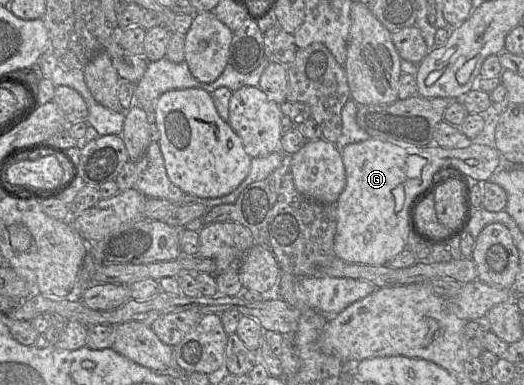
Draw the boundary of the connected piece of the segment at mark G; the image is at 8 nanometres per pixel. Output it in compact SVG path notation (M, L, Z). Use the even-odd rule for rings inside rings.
M370 137L366 141L352 143L343 148L342 158L347 183L338 200L338 228L334 252L340 260L362 265L385 265L409 245L409 239L412 237L412 206L419 196L434 185L444 170L457 169L467 174L472 183L484 183L502 166L507 165L494 146L470 141L462 148L444 148L436 144L416 147Z

